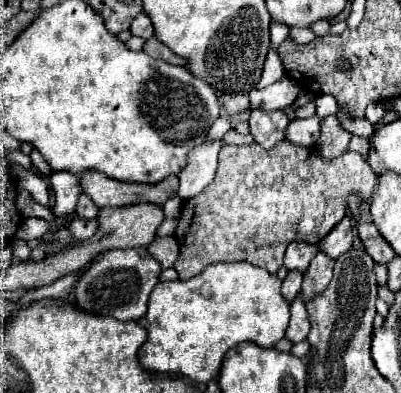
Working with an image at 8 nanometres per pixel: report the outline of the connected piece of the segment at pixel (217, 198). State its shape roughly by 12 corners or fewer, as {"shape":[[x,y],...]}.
{"shape":[[224,146],[182,206],[180,280],[276,272],[368,200],[360,152]]}

